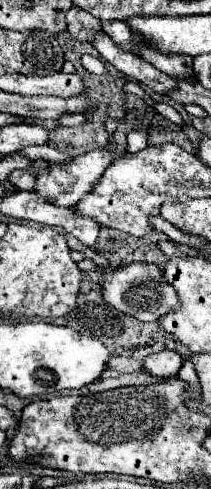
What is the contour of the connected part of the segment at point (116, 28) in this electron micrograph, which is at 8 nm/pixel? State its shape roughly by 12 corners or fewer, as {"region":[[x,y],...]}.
{"region":[[101,21],[103,31],[133,53],[131,31],[123,21]]}

